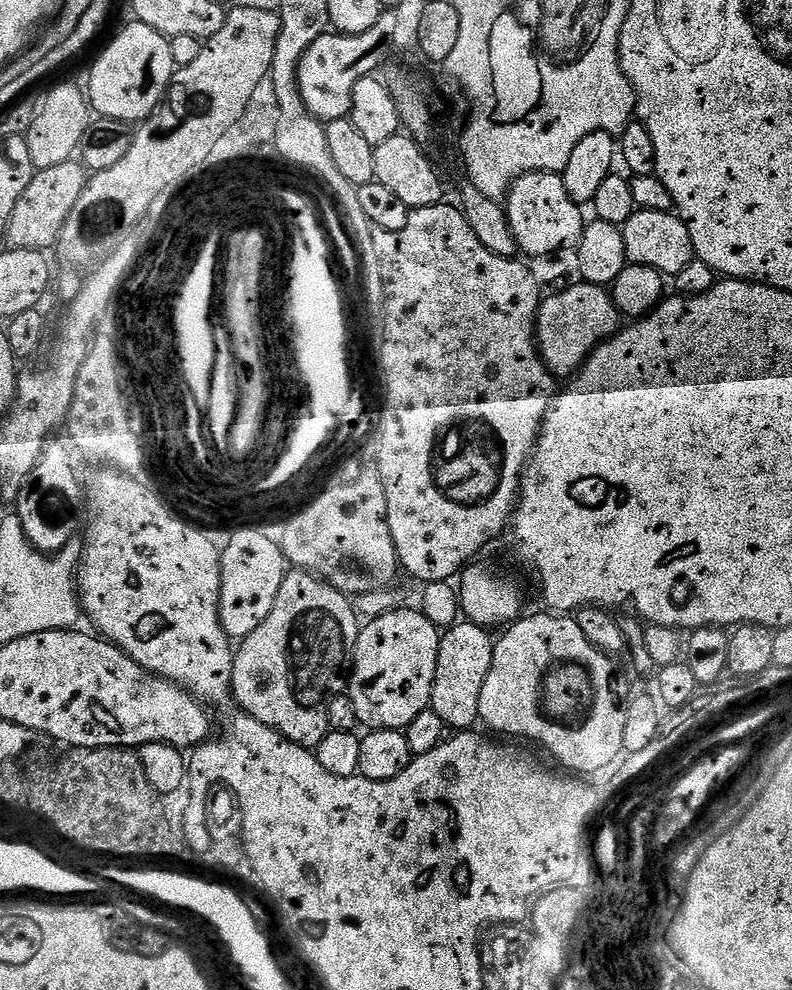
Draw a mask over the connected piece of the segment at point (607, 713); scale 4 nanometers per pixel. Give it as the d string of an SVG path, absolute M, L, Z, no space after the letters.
M568 614L528 616L515 621L501 640L495 641L490 674L482 686L480 720L504 736L517 736L541 744L553 761L573 773L602 773L621 759L626 738L627 707L616 697L612 685L611 655L598 649L582 634L582 626Z

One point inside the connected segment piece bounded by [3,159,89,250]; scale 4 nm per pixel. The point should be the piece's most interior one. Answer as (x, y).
(37, 221)

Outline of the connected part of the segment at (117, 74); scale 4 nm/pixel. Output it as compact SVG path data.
M133 19L104 49L88 72L86 95L97 117L120 120L129 126L139 125L160 105L164 93L172 85L176 63L172 57L172 42L158 30Z

